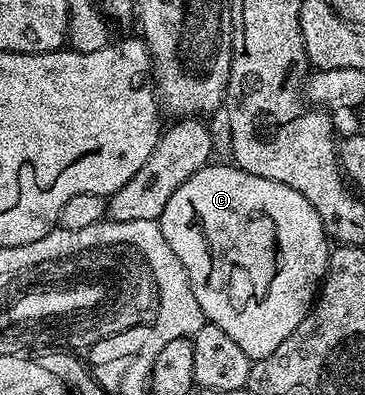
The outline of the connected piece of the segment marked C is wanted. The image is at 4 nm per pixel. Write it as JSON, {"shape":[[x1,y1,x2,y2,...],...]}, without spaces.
{"shape":[[206,165,203,169,199,169,194,175,187,177,187,181,183,181,183,185,175,189,175,193,171,193,171,201,167,201,167,209,163,209,159,220,161,232,167,245,171,245,171,253,175,253,183,269,187,269,187,277,191,281,191,293,195,293,195,301,199,301,199,309,203,309,206,320,219,325,219,329,223,329,223,333,227,333,227,337,231,337,231,341,235,341,235,345,239,345,239,349,247,353,250,361,256,361,263,357,271,357,271,353,275,353,275,349,279,349,279,345,283,345,283,341,287,341,287,337,291,337,291,333,295,333,295,329,299,329,301,322,309,316,309,310,313,307,325,278,331,240,325,233,325,226,319,213,315,213,315,209,307,201,307,197,303,197,303,193,279,181,267,181,267,177,255,177,236,165,213,166]]}

